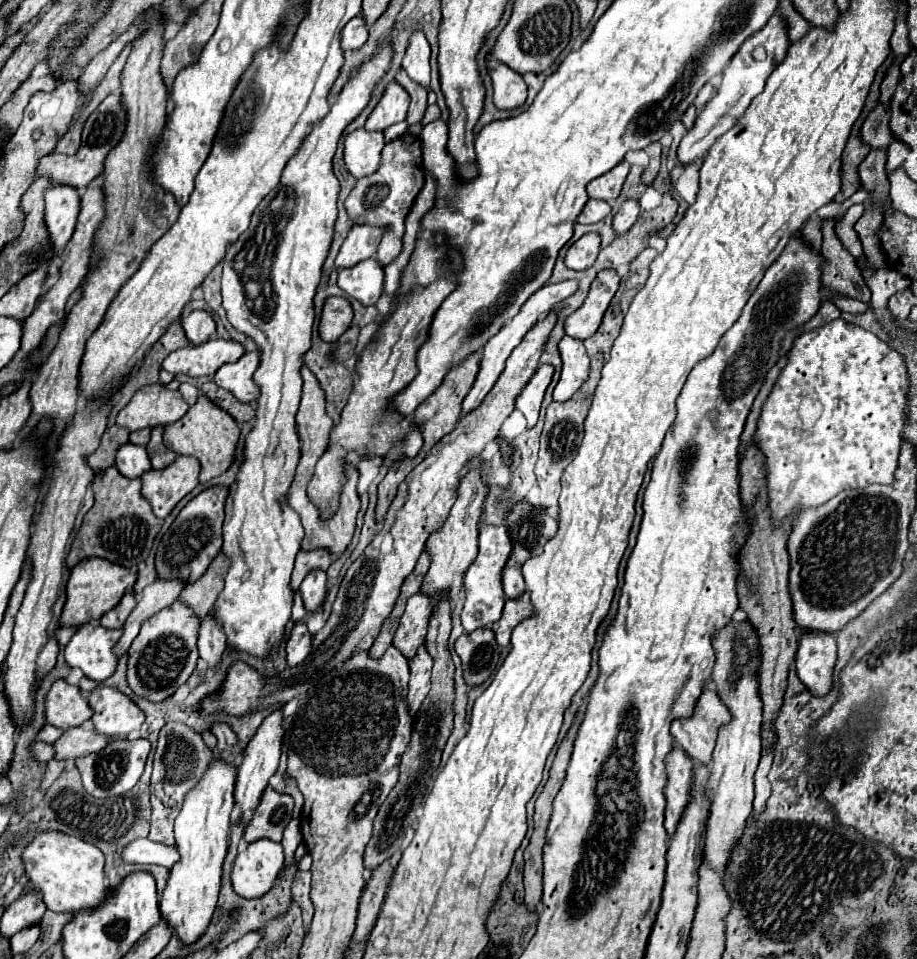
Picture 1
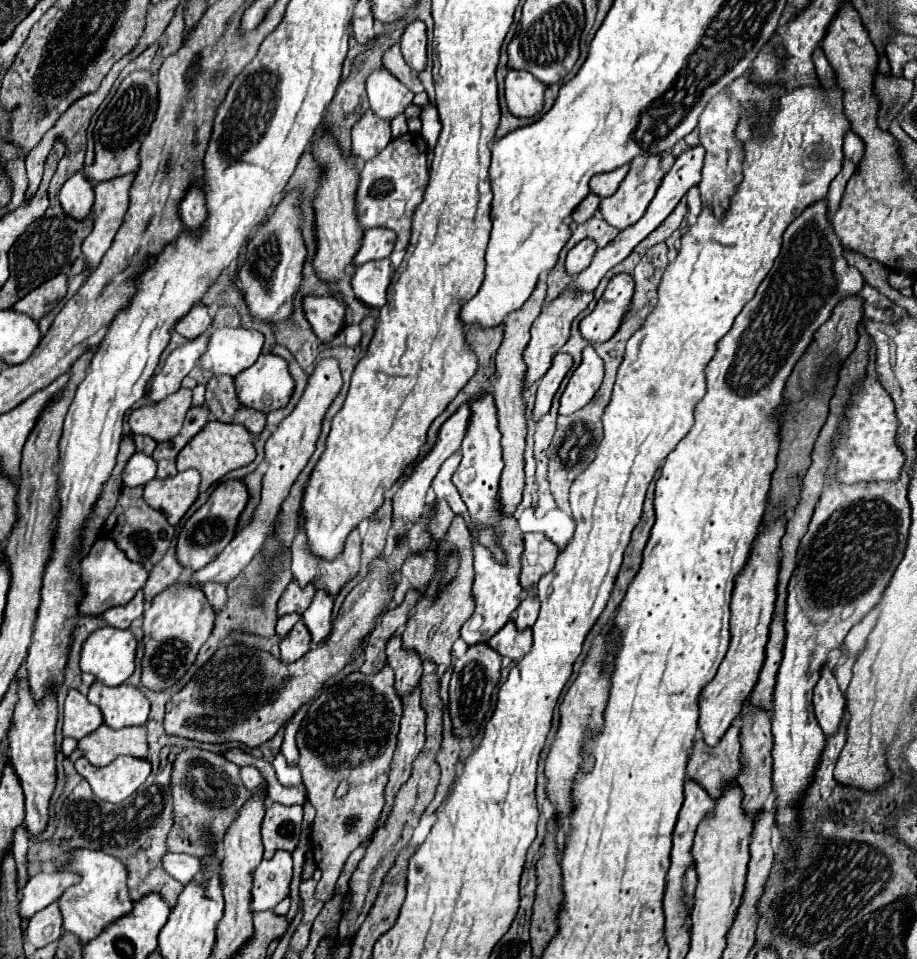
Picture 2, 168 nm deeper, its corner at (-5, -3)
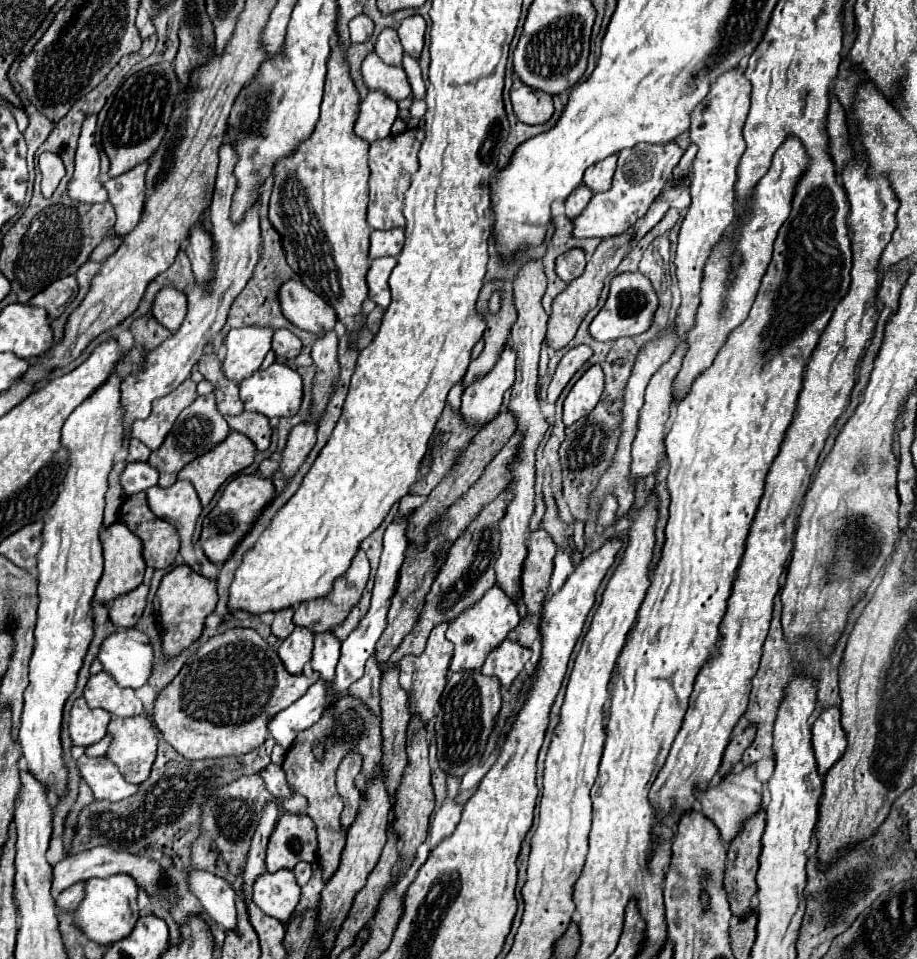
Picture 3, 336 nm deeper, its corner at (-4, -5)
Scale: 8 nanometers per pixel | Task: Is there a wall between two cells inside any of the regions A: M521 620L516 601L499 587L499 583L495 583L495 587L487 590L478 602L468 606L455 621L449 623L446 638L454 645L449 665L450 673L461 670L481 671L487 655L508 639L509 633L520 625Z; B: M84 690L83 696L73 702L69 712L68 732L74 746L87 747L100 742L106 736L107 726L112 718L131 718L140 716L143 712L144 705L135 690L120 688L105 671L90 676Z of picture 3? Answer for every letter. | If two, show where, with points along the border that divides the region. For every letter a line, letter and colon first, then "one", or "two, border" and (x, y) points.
A: one
B: two, border (82, 696), (91, 708), (100, 707), (112, 717)

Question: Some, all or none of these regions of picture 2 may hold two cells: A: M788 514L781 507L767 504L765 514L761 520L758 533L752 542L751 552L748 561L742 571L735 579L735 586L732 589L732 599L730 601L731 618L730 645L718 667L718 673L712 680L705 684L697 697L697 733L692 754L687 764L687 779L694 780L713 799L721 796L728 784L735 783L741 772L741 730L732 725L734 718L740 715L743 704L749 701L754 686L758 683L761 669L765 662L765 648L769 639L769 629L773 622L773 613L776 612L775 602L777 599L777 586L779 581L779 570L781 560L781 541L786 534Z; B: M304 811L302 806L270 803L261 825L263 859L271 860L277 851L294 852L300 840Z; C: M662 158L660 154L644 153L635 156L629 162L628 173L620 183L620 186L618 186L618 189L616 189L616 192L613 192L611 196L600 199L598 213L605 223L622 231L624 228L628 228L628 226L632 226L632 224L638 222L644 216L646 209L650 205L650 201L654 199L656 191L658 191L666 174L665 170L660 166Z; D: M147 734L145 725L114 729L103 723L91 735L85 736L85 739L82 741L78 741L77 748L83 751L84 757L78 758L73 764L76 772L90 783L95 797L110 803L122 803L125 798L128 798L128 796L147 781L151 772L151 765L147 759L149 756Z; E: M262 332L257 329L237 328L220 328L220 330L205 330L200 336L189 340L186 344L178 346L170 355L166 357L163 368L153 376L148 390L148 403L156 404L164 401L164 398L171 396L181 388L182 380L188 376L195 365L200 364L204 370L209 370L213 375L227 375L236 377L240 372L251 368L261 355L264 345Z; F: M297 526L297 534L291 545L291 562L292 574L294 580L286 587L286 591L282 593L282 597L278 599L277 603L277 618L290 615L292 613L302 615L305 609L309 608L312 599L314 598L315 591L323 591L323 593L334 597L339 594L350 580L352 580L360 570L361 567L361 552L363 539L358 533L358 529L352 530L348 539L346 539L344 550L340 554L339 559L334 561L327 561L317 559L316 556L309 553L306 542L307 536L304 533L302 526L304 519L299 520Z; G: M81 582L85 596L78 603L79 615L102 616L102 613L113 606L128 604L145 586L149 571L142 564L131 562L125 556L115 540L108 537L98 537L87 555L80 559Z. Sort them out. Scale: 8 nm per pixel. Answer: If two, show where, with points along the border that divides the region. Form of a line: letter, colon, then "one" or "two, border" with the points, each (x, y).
A: two, border (733, 725), (714, 746), (708, 746), (698, 735)
B: one
C: one
D: two, border (84, 757), (97, 766), (109, 763), (119, 755), (130, 755), (133, 758), (146, 759)
E: two, border (212, 330), (206, 349), (199, 357), (199, 363)
F: two, border (294, 579), (300, 587), (304, 588), (310, 583), (315, 590)
G: one

